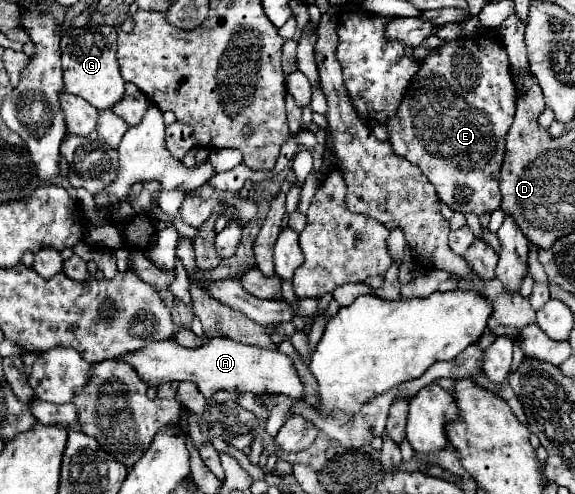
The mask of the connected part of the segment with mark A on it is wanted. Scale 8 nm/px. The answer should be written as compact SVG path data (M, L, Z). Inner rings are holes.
M213 337L197 349L185 349L175 341L153 341L153 345L121 359L141 373L141 379L149 385L159 385L165 381L193 381L209 401L217 391L283 393L295 399L303 397L303 385L287 355L277 349L271 351L255 345L241 345L239 341L229 341L227 337Z

